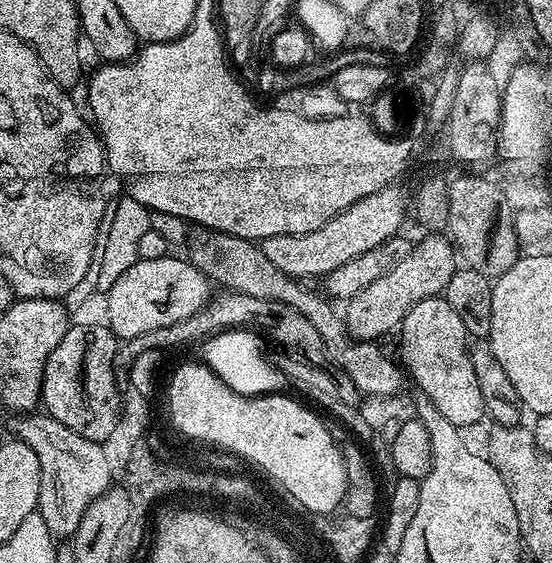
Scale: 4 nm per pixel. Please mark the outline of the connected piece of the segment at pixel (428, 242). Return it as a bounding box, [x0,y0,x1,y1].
[344,233,458,340]

